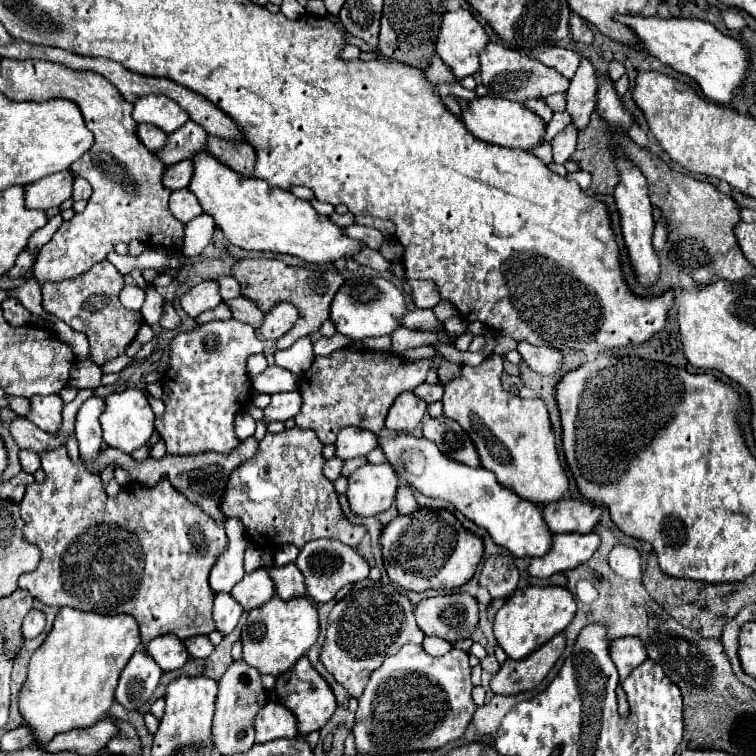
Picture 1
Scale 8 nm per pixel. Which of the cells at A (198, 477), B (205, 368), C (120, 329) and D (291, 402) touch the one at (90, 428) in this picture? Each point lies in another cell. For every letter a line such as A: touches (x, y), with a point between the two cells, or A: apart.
A: touches (94, 459)
B: apart
C: apart
D: apart

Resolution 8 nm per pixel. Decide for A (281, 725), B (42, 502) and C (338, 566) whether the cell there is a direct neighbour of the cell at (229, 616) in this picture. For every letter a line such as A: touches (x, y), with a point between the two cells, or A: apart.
A: apart
B: touches (212, 613)
C: apart

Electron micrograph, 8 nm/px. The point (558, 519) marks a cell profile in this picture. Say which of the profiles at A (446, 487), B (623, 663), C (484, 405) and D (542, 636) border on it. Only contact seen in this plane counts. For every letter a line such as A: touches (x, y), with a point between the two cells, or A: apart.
A: touches (545, 522)
B: apart
C: touches (553, 500)
D: apart

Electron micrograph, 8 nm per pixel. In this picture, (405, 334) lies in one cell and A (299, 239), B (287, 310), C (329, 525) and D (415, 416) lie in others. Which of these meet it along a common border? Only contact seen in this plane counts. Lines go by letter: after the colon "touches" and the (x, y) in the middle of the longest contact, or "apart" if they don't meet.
A: apart
B: apart
C: apart
D: apart

